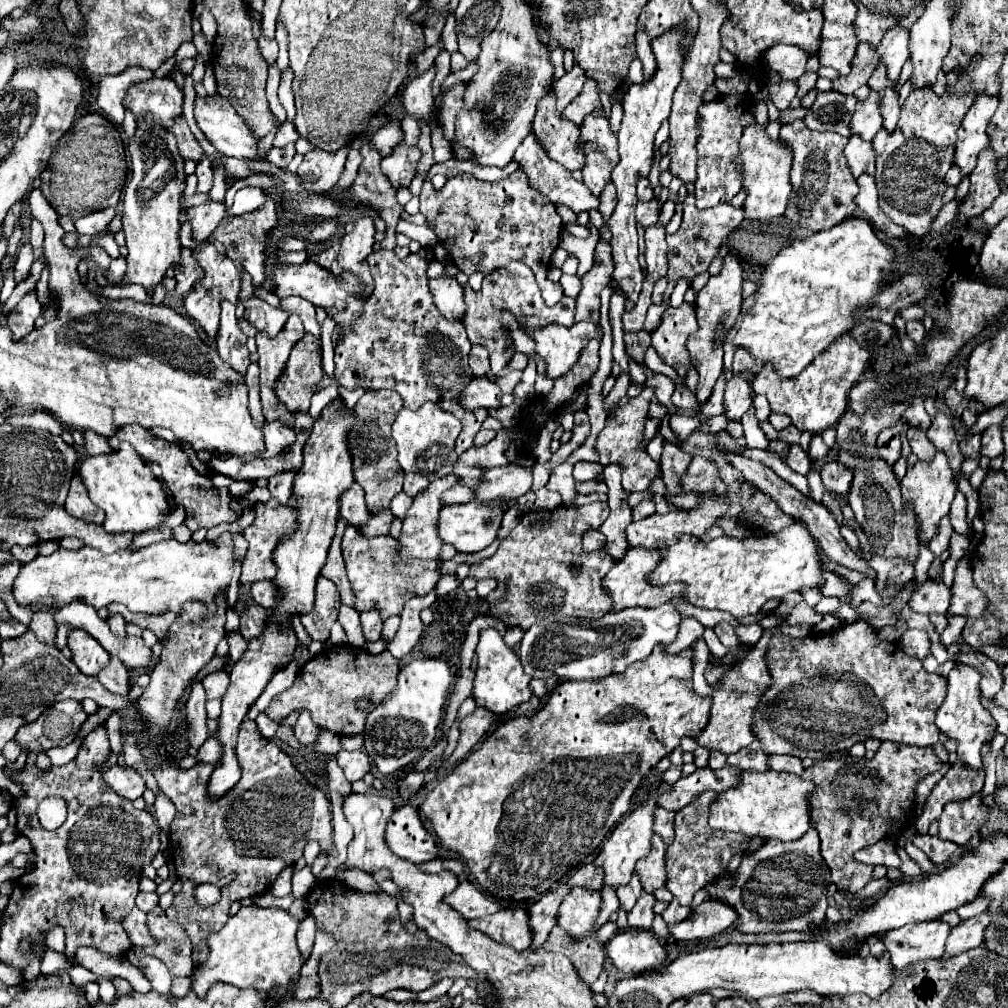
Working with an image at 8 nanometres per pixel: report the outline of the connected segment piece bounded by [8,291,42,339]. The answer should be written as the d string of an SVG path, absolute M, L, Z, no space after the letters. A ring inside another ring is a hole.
M28 293L24 295L24 299L8 313L8 325L14 333L14 337L24 337L26 333L30 333L34 329L34 321L40 315L42 307L36 299L36 293Z

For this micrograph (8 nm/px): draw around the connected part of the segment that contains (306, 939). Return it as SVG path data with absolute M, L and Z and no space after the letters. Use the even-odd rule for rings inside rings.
M308 915L302 923L300 923L300 929L298 929L298 947L304 955L304 959L310 957L310 951L312 951L312 945L314 945L314 933L316 933L316 919L312 915Z

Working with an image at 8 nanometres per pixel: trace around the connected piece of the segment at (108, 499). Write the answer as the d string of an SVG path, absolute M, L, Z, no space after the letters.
M122 443L118 451L86 457L80 463L78 473L88 489L92 503L106 513L104 529L108 533L142 533L162 525L160 515L168 509L166 493L160 481L152 475L146 461L140 455L134 455L134 449L130 449L126 443Z

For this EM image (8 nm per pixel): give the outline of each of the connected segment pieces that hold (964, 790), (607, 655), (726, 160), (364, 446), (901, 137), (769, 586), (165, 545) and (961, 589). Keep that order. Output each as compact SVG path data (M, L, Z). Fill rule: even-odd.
M956 661L954 669L948 675L948 695L942 703L942 707L936 713L936 725L942 733L946 733L948 737L958 741L958 758L950 769L942 777L936 787L932 789L922 815L916 819L916 829L918 833L926 835L928 827L934 819L938 819L938 815L942 813L942 807L954 799L968 799L970 795L978 793L984 787L984 769L982 769L981 749L982 743L992 739L996 733L996 721L990 715L990 711L982 705L982 697L980 697L980 671L976 671L970 665L962 665L960 661Z
M670 603L654 609L630 607L590 621L566 617L550 627L530 627L520 643L518 655L524 671L532 677L536 677L536 671L548 669L568 681L600 679L602 675L622 673L630 663L646 659L656 645L674 643L680 631L680 621L682 615Z
M722 95L704 103L700 107L700 139L698 139L698 177L696 177L696 207L706 209L720 203L732 201L732 197L742 187L742 171L738 171L738 139L742 137L743 127L740 115L745 103L742 95ZM739 115L739 116L736 116Z
M378 389L378 391L366 391L360 401L354 405L356 415L360 421L350 431L350 453L354 457L354 479L366 493L366 505L372 513L378 513L382 509L390 507L390 501L394 495L402 491L402 469L396 461L396 445L390 437L390 427L402 409L402 397L396 391L390 389Z
M932 89L912 91L902 107L896 131L882 129L874 137L876 151L876 185L880 193L880 209L910 235L924 237L938 211L948 185L944 183L946 171L954 165L956 131L966 117L966 111L976 101L976 95L958 99L956 95L936 95Z
M794 519L786 529L774 535L750 537L718 537L702 541L694 535L682 535L676 545L664 549L662 563L648 577L654 585L688 583L682 597L704 609L722 609L734 617L756 615L766 601L782 599L788 593L802 593L806 587L820 587L824 583L822 549L818 539L808 531L808 525Z
M226 533L218 543L188 541L180 543L168 539L142 549L122 549L110 555L102 555L92 547L78 551L58 549L48 557L38 555L30 563L22 565L20 575L14 581L12 595L20 605L28 605L32 611L48 611L50 607L62 607L72 599L84 599L96 609L110 605L112 601L124 603L132 613L166 613L182 611L182 603L198 599L206 603L210 611L218 611L218 593L228 593L234 573L234 543Z
M962 557L956 563L954 571L954 585L952 585L952 599L948 607L948 615L962 615L968 619L982 617L986 611L986 595L974 587L972 571L970 571L970 557Z

